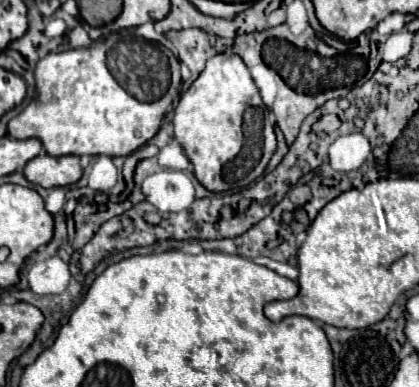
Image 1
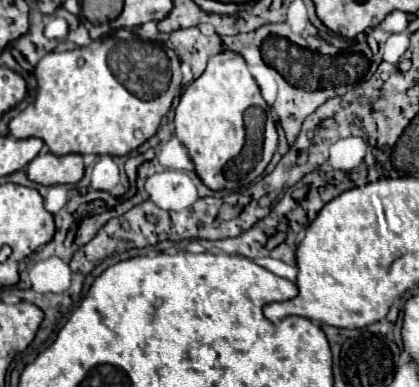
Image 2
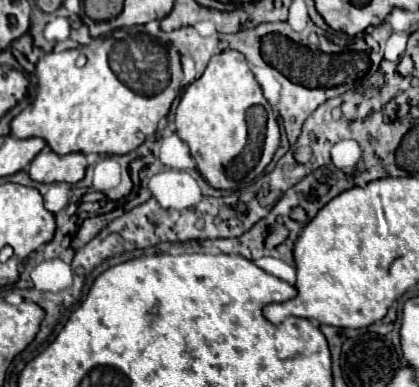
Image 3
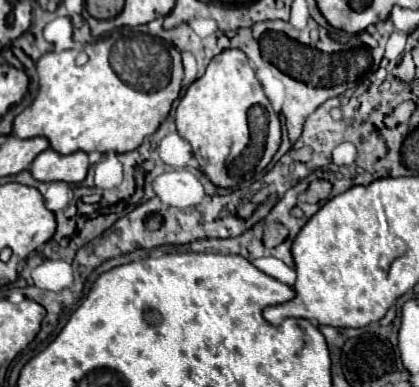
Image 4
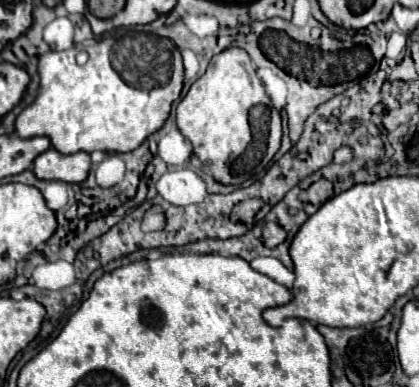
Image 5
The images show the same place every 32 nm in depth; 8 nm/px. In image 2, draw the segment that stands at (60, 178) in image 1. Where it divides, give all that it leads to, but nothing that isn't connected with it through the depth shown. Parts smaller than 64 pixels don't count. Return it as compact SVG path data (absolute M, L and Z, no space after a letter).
M46 148L28 164L26 174L32 182L52 184L76 184L84 176L84 158L80 154L56 156Z

